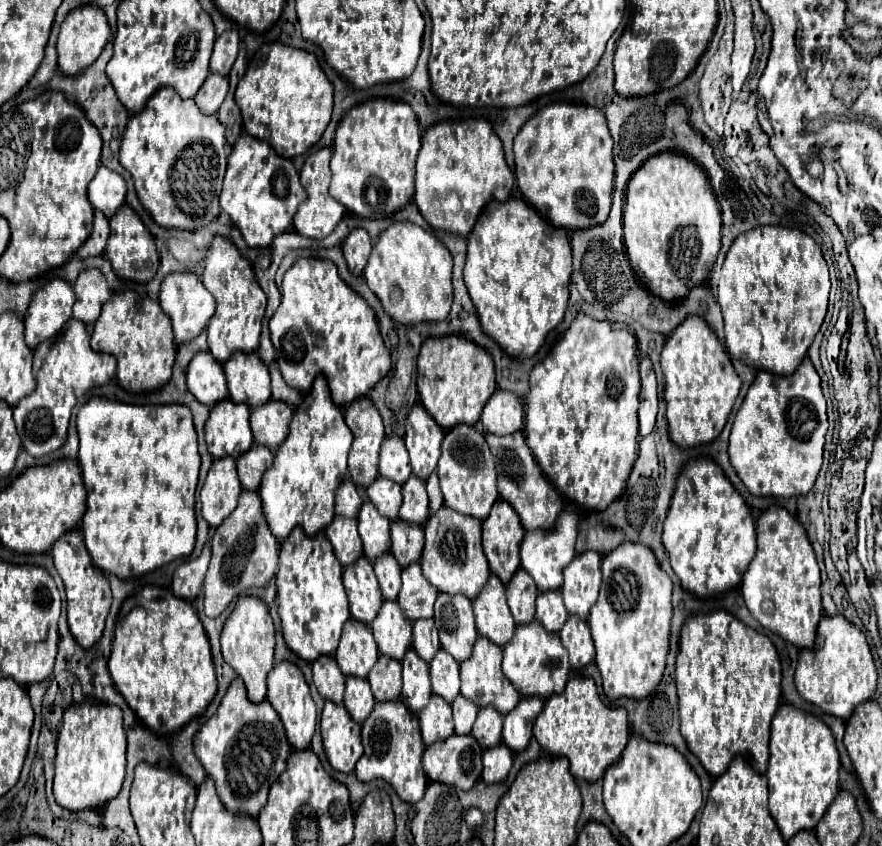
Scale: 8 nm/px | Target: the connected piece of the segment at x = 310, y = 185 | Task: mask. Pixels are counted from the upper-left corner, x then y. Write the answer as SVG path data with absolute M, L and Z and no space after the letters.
M320 149L320 151L312 153L304 161L304 167L300 171L300 181L302 181L304 189L306 189L306 193L308 193L308 199L298 207L298 213L294 217L294 227L304 237L324 239L324 237L328 237L334 231L334 227L340 223L340 219L344 217L344 211L346 211L328 193L328 185L330 185L330 149Z

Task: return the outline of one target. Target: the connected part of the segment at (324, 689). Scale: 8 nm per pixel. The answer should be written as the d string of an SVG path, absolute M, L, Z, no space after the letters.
M324 655L318 661L312 663L312 675L314 675L314 685L318 693L334 703L342 703L344 699L344 683L346 677L336 665L336 659L332 655Z

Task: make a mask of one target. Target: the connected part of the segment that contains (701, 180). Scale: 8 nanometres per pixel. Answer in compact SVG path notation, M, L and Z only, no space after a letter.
M662 151L634 173L626 187L626 207L624 207L624 245L630 265L638 281L662 301L680 301L688 297L692 287L700 285L710 273L718 251L720 251L720 229L722 213L720 205L710 189L710 181L702 167L684 153Z

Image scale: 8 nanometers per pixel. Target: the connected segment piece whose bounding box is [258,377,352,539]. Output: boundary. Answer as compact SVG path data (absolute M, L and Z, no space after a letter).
M316 377L312 391L304 397L302 405L296 409L294 419L290 423L290 433L286 441L280 445L274 457L274 465L264 473L262 485L260 485L260 497L262 497L262 511L266 513L266 523L270 525L270 531L276 539L286 539L294 527L302 527L304 533L320 533L330 525L334 519L334 495L338 485L346 479L346 457L352 447L352 431L344 423L344 415L340 409L332 403L330 391L324 377Z

